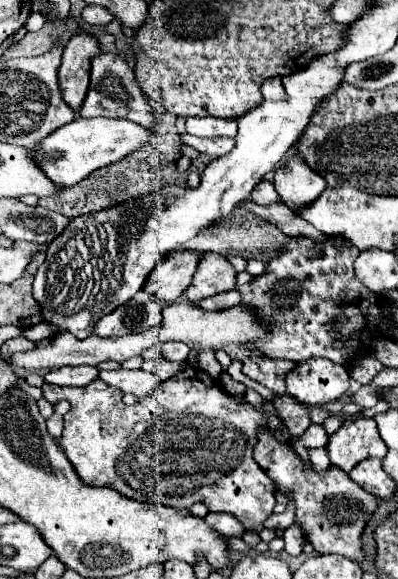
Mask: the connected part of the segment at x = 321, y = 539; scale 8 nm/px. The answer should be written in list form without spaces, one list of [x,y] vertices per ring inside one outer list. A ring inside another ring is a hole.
[[[266,428],[258,430],[256,438],[256,464],[268,474],[276,490],[296,504],[296,524],[300,524],[304,538],[314,546],[314,550],[318,554],[340,554],[354,562],[364,562],[362,532],[376,512],[378,500],[370,492],[362,490],[338,466],[330,466],[326,472],[316,472],[314,468],[306,470],[306,462],[286,442],[274,440]]]

